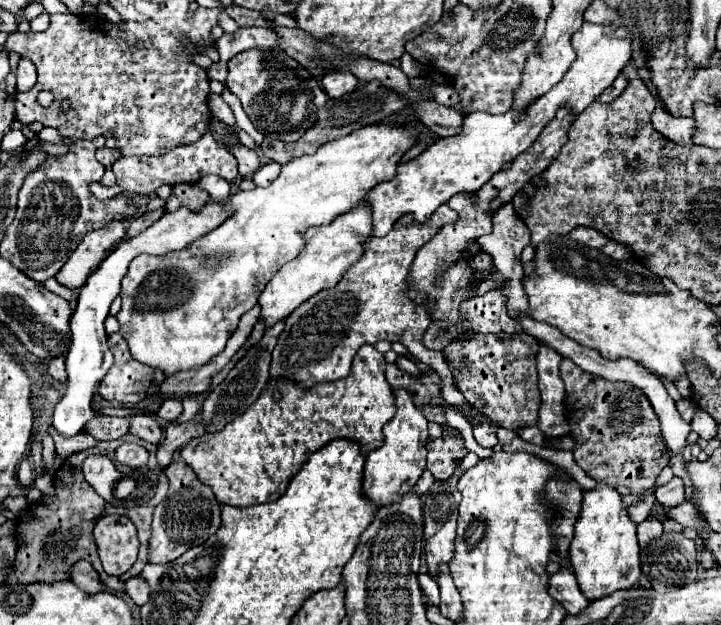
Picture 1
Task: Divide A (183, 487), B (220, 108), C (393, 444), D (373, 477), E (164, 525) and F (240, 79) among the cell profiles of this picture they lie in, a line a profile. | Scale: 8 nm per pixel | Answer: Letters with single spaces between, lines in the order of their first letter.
A E
B
C D
F

